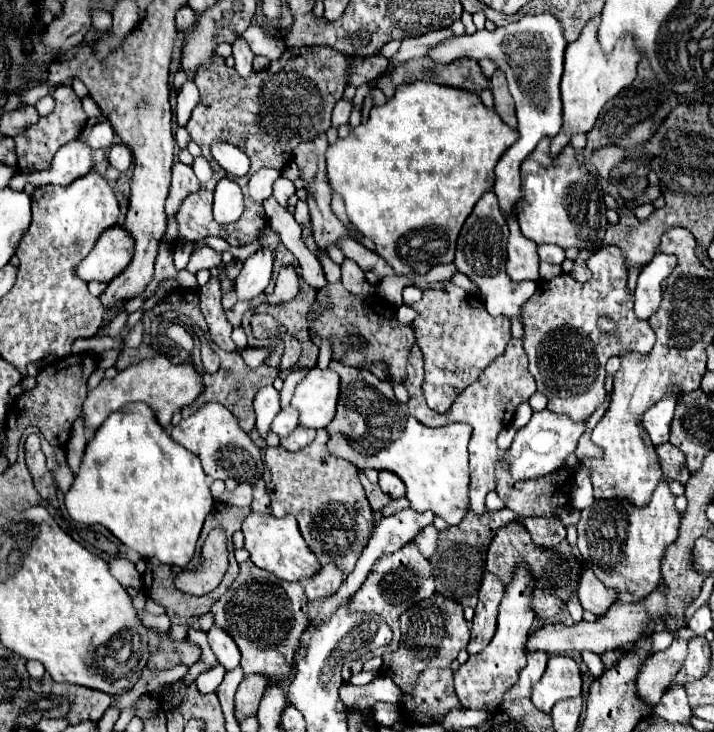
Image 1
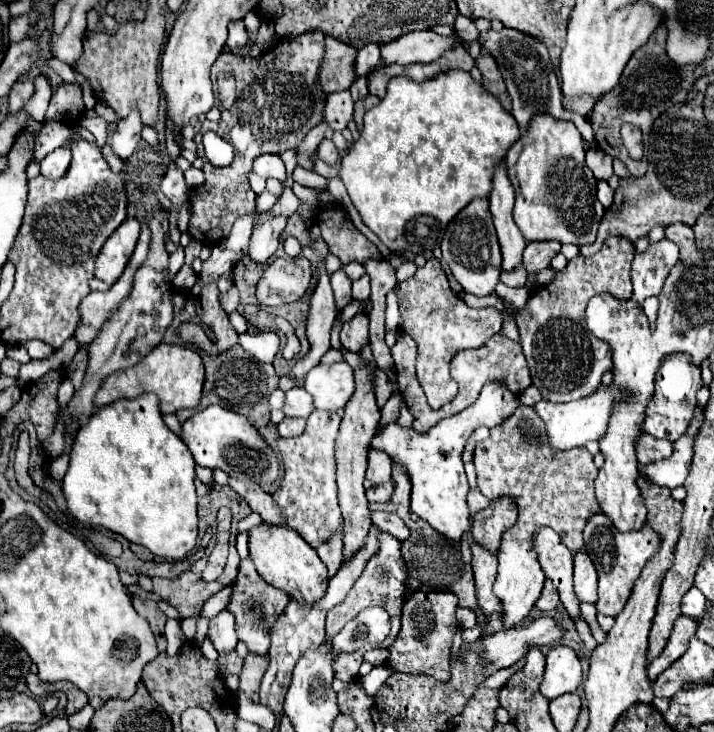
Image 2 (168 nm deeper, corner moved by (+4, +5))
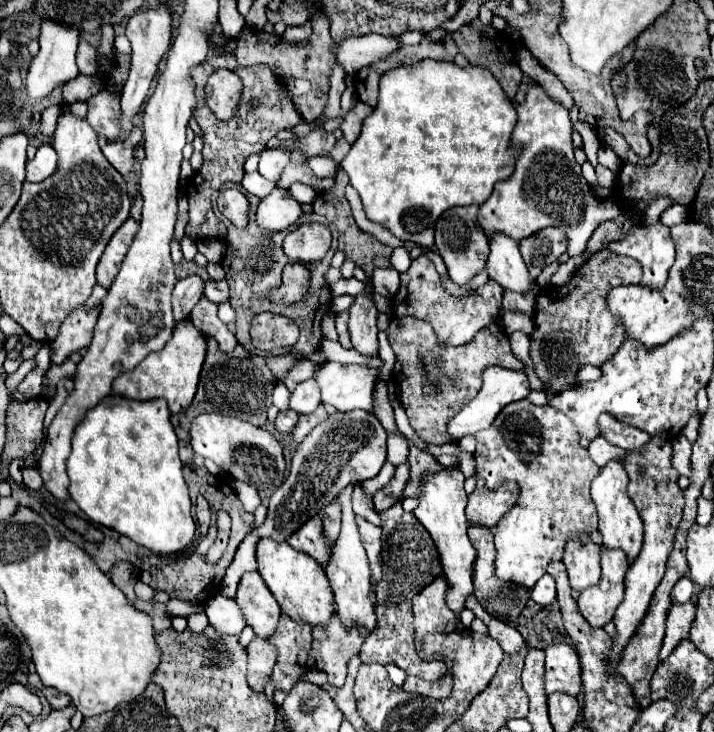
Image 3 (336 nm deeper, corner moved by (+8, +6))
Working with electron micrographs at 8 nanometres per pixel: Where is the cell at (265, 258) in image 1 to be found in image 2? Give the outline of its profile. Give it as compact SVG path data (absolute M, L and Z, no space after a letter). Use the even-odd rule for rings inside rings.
M278 216L278 218L272 218L270 222L254 228L246 256L256 264L266 264L268 258L274 256L274 252L278 248L278 240L280 240L284 226L286 226L286 218Z

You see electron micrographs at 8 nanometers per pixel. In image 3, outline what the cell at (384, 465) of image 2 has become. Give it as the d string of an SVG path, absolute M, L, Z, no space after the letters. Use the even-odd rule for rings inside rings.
M346 411L346 413L334 413L326 417L312 433L296 447L292 457L292 469L286 481L280 485L280 489L274 491L268 505L268 515L264 523L240 543L232 565L226 571L222 593L228 597L236 595L236 587L240 577L246 571L254 569L256 563L256 545L262 537L274 539L278 543L286 541L308 517L318 515L320 507L330 505L342 489L346 489L352 483L360 483L366 479L372 479L378 475L386 461L386 431L380 425L380 421L372 413L364 411Z

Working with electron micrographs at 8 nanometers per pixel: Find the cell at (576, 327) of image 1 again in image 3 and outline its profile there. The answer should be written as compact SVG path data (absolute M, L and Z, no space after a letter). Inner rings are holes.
M608 249L594 253L574 277L562 287L544 287L536 297L534 337L530 343L530 355L536 365L538 377L552 391L560 393L576 385L576 371L582 365L600 367L606 363L618 347L624 343L624 327L612 313L608 313L606 295L618 285L640 283L642 269L636 259L612 255Z

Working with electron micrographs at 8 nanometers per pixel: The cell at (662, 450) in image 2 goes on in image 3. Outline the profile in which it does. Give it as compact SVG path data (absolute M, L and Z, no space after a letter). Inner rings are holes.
M602 413L598 425L600 425L600 435L608 443L612 443L612 445L616 445L620 449L626 449L626 451L640 449L640 447L644 447L650 441L648 433L642 433L640 429L632 429L630 425L624 425L624 423L616 421L608 413Z

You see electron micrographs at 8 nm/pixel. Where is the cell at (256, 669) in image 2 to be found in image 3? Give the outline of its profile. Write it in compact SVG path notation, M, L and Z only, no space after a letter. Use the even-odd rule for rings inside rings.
M254 637L248 645L248 685L252 691L262 693L270 681L276 663L276 649L266 639Z

